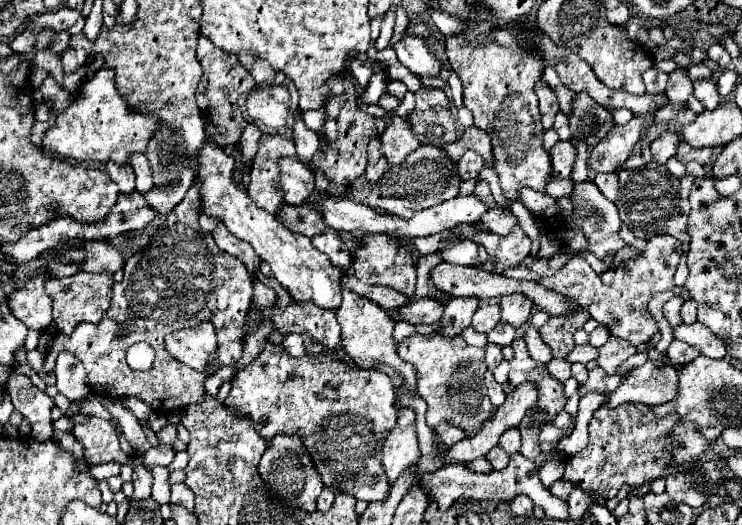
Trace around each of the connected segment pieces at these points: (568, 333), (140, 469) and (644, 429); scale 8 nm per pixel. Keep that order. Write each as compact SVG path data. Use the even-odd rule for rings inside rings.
M579 308L577 314L573 316L565 316L565 318L557 318L553 316L545 326L539 328L545 344L549 344L549 348L553 348L553 358L565 358L569 354L569 350L573 350L573 334L583 328L583 324L591 318L589 310Z
M135 466L133 484L135 484L135 492L129 500L141 500L151 496L151 474L149 470L145 470L145 466Z
M627 402L617 408L601 406L589 422L589 444L565 460L563 478L577 488L595 490L603 498L611 500L617 496L623 484L641 486L663 474L669 462L669 452L665 450L671 444L667 432L679 422L677 414L671 414L663 420L657 420L649 406Z

